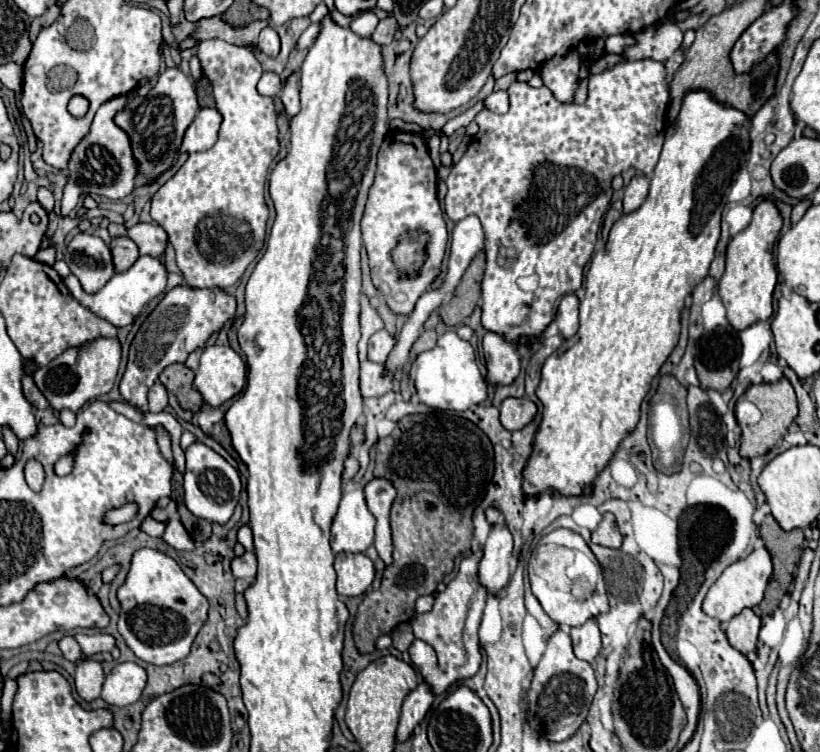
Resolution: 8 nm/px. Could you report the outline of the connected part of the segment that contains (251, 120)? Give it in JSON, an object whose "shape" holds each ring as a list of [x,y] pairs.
{"shape":[[[210,39],[200,43],[198,59],[202,63],[204,75],[210,79],[216,109],[222,115],[218,141],[208,151],[188,155],[186,163],[178,169],[178,173],[154,193],[150,215],[168,233],[168,241],[176,251],[176,263],[190,287],[226,289],[244,275],[246,267],[256,259],[258,251],[264,245],[268,221],[268,207],[264,203],[264,183],[272,161],[280,151],[276,111],[272,97],[262,97],[256,91],[256,83],[262,77],[262,67],[250,47],[238,47],[222,39]]]}

